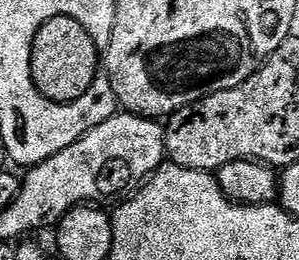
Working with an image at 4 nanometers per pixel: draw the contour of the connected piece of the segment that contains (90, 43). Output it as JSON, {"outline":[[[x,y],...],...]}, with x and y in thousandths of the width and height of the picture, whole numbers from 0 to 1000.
{"outline":[[[278,73],[171,81],[137,135],[107,142],[117,158],[97,154],[97,315],[127,377],[154,381],[191,412],[247,408],[311,331],[324,331],[331,296],[348,288],[365,150],[328,142]]]}

